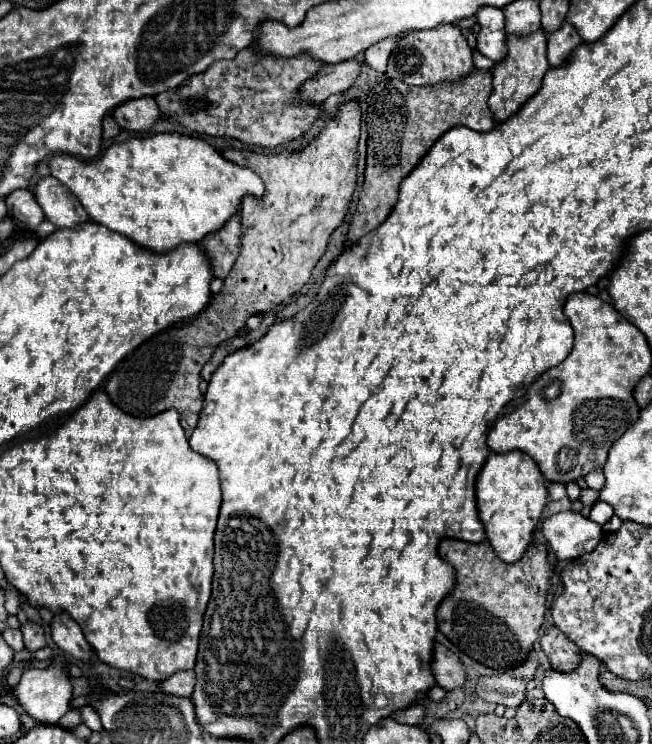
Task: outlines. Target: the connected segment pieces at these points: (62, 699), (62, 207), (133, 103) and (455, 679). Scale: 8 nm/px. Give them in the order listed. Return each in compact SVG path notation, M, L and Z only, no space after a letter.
M56 658L58 666L46 670L24 670L16 688L12 688L12 698L22 706L22 710L40 724L56 724L68 710L72 698L72 686L66 670L62 668L62 658Z
M52 176L42 178L34 194L46 214L46 220L56 224L58 228L76 228L90 220L76 196Z
M150 96L128 100L114 110L116 124L130 132L148 132L160 120L160 116L162 114L160 114L154 98L150 98Z
M436 644L434 648L434 660L432 660L432 672L436 676L438 686L444 690L454 690L454 688L464 688L466 684L466 670L460 662L458 656L454 656L452 650L444 648L442 644Z

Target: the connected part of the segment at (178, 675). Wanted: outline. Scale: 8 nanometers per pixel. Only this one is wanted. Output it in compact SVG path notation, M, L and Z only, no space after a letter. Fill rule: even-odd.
M184 670L184 672L174 672L168 680L158 682L158 688L166 694L174 694L174 696L184 696L190 698L192 690L196 684L196 676L192 670Z

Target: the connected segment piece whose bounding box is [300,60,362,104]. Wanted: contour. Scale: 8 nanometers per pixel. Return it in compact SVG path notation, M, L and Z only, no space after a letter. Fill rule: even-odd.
M346 60L340 64L326 64L320 68L320 72L310 78L308 82L304 82L304 86L300 88L300 96L302 100L310 100L314 104L324 102L328 96L338 94L348 90L354 80L358 78L362 68L362 62L358 60Z

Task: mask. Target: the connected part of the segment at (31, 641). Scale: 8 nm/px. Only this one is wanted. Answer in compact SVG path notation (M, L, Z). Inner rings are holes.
M26 624L20 628L22 630L22 636L24 636L24 646L28 652L36 652L38 648L44 648L46 642L44 642L44 632L34 626L34 624Z

